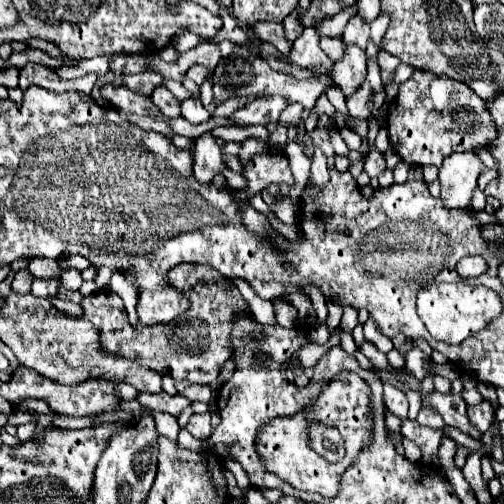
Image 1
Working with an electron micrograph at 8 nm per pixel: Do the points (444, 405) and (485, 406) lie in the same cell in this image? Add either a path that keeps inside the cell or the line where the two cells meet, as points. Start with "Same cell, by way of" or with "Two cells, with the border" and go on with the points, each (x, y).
Two cells, with the border (468, 406), (468, 419), (481, 432), (484, 433)

